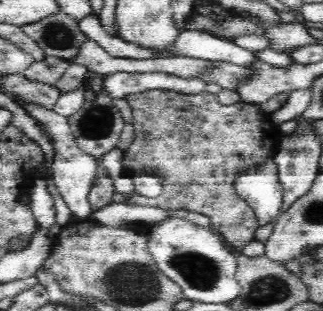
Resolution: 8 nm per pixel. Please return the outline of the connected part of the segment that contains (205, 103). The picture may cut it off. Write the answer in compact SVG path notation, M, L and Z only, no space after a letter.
M155 89L130 94L126 96L126 101L132 106L135 132L132 144L126 149L126 172L151 172L152 176L161 181L163 187L163 193L159 197L138 197L133 203L201 212L211 218L212 230L236 250L242 251L249 241L255 240L254 232L261 226L257 212L232 190L232 186L239 173L273 158L276 144L283 133L278 125L268 118L269 115L252 103L238 102L231 106L223 106L215 95L206 92L186 95Z

